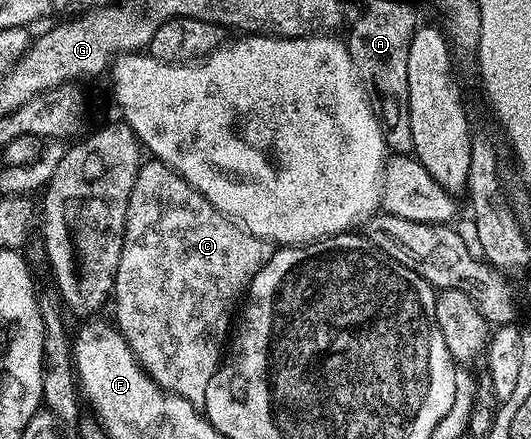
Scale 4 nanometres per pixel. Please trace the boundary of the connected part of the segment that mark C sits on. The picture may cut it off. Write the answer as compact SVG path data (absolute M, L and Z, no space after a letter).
M160 161L142 162L129 198L125 240L117 275L113 279L111 303L117 306L117 330L127 341L141 368L164 391L183 397L192 407L204 408L207 381L211 381L221 364L235 312L248 292L251 281L273 256L274 250L270 240L253 235L211 205L207 197L200 195L168 164Z

